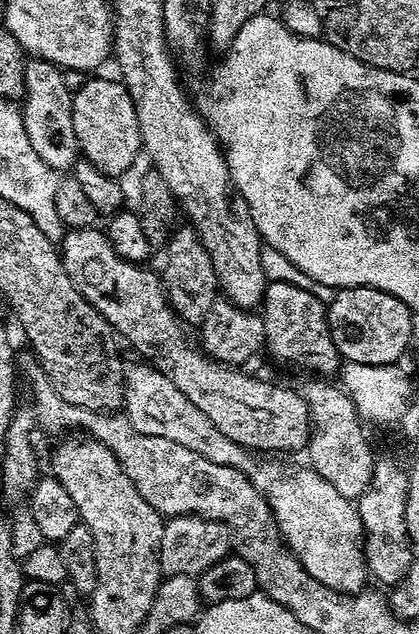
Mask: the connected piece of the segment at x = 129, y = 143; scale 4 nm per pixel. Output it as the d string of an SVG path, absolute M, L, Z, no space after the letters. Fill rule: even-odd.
M92 78L85 79L82 87L74 92L72 97L72 113L74 114L74 134L78 138L80 143L80 152L82 153L83 159L87 163L92 164L98 171L107 176L114 176L117 178L123 177L123 172L131 166L136 160L136 155L141 155L142 145L140 143L140 131L138 130L138 114L134 110L134 102L130 98L130 94L126 90L126 86L119 79L116 80L92 80Z

